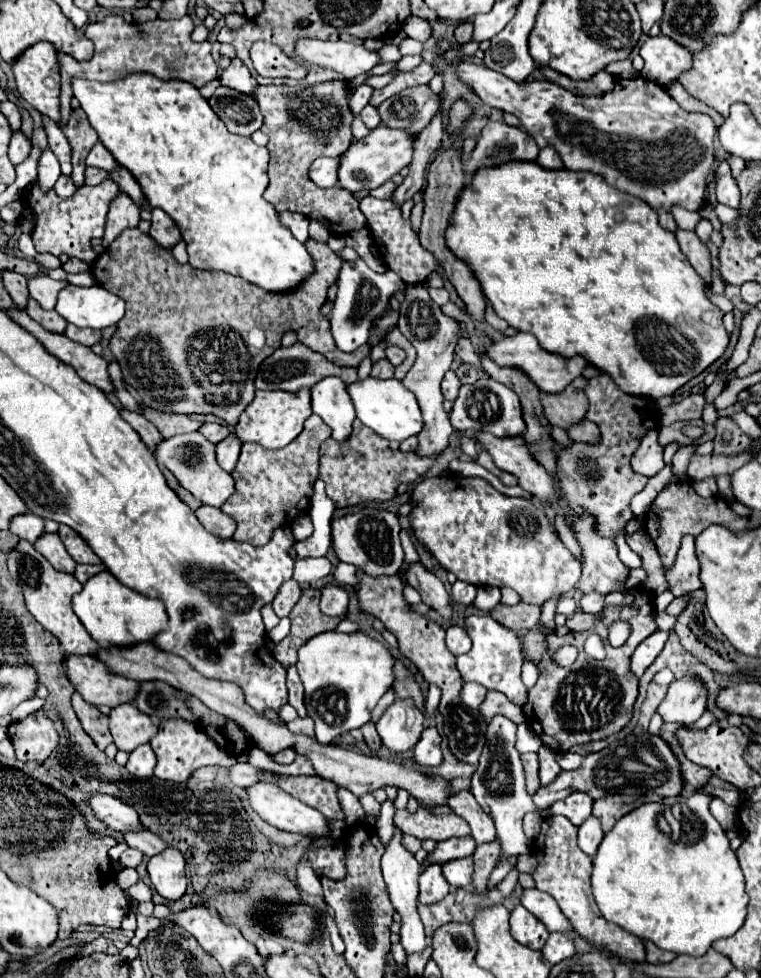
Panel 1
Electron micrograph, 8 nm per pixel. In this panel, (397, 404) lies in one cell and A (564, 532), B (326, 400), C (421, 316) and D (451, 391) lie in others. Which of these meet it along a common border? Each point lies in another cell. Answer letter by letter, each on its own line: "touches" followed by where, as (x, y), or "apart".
A: apart
B: touches (351, 400)
C: touches (417, 403)
D: apart

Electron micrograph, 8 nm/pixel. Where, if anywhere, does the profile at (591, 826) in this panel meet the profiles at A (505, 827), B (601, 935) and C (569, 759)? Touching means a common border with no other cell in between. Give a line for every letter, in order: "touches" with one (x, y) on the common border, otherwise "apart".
A: apart
B: touches (579, 845)
C: apart

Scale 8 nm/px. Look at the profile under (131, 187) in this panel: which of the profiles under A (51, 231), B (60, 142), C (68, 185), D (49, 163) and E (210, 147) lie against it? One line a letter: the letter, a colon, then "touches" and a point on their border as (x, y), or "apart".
A: touches (116, 183)
B: apart
C: apart
D: apart
E: touches (135, 180)

